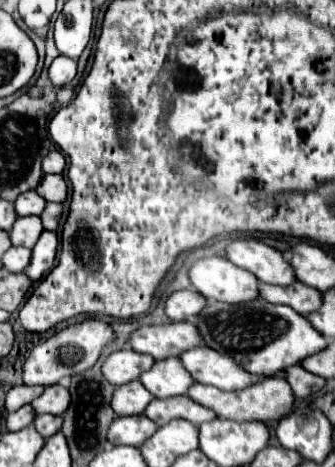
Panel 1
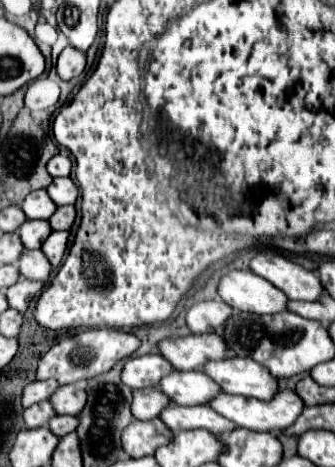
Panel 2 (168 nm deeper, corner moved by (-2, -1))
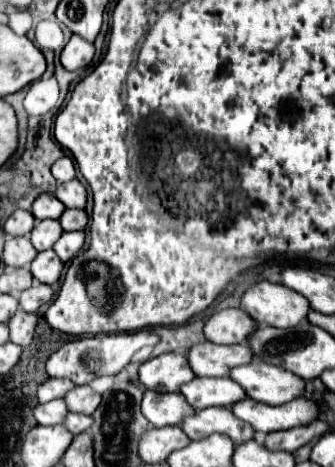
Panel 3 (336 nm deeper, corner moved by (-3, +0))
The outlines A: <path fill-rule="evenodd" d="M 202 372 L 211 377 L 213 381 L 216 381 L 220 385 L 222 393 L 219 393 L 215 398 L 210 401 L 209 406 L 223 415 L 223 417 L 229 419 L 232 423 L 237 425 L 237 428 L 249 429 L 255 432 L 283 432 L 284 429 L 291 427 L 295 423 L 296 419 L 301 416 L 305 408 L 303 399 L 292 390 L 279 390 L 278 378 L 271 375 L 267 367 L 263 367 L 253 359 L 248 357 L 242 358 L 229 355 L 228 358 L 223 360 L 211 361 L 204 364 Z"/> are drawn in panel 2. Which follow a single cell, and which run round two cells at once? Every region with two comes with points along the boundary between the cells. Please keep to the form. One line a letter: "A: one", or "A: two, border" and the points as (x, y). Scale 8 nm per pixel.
A: two, border (278, 389), (266, 400), (253, 396), (222, 392)

